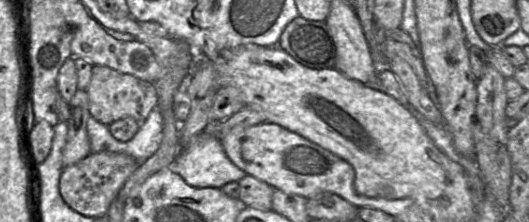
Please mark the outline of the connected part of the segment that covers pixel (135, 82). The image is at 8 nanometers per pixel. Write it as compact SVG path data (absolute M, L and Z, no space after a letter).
M103 65L93 66L91 79L86 91L90 115L107 126L125 117L132 117L141 125L150 112L157 108L158 95L154 83L142 80L131 74L120 73Z

